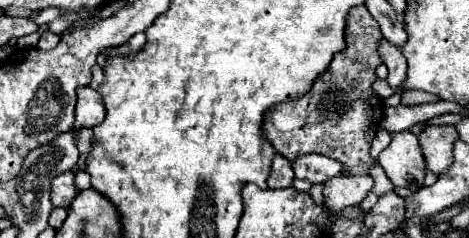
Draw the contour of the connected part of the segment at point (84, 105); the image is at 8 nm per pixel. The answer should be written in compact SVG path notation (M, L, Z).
M80 87L76 89L78 93L78 103L76 103L76 121L74 127L94 127L100 121L104 121L106 107L104 99L100 99L100 93L92 87Z

